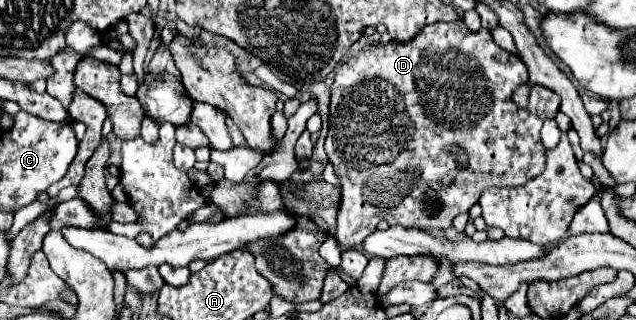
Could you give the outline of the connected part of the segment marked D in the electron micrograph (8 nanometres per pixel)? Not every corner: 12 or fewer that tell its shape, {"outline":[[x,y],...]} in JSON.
{"outline":[[463,20],[339,68],[335,240],[543,172],[559,96]]}

